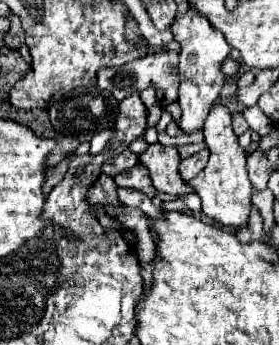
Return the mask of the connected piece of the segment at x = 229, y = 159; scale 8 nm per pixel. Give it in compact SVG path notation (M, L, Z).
M216 104L210 110L204 124L204 142L210 150L208 164L198 176L188 180L188 186L192 186L200 196L204 216L216 220L218 224L240 228L248 222L250 214L250 180L246 170L246 152L238 144L238 136L234 134L230 122L230 110L226 106Z

